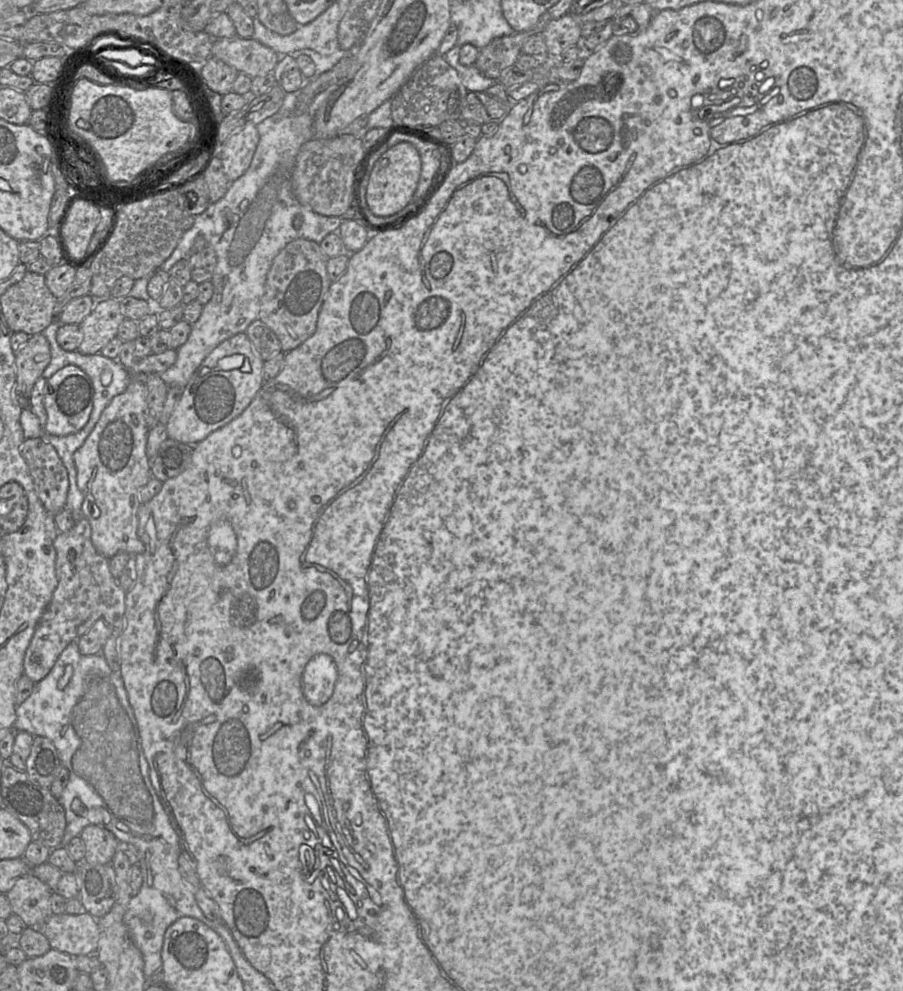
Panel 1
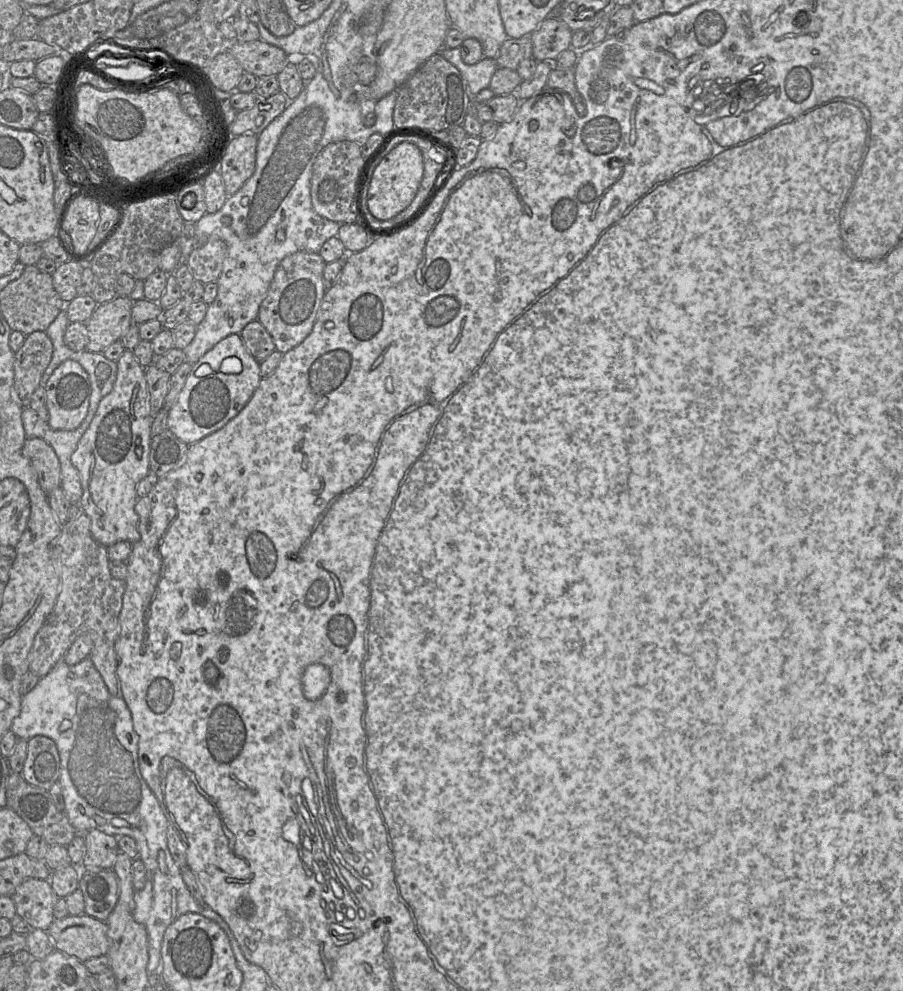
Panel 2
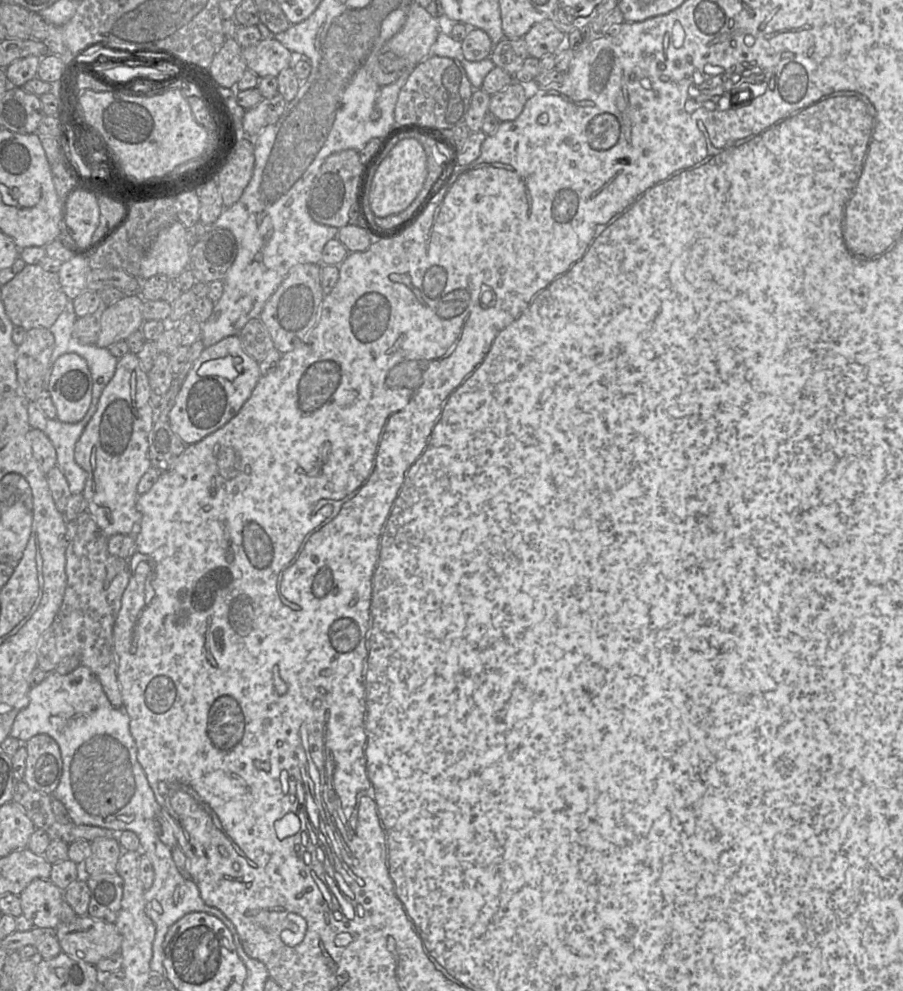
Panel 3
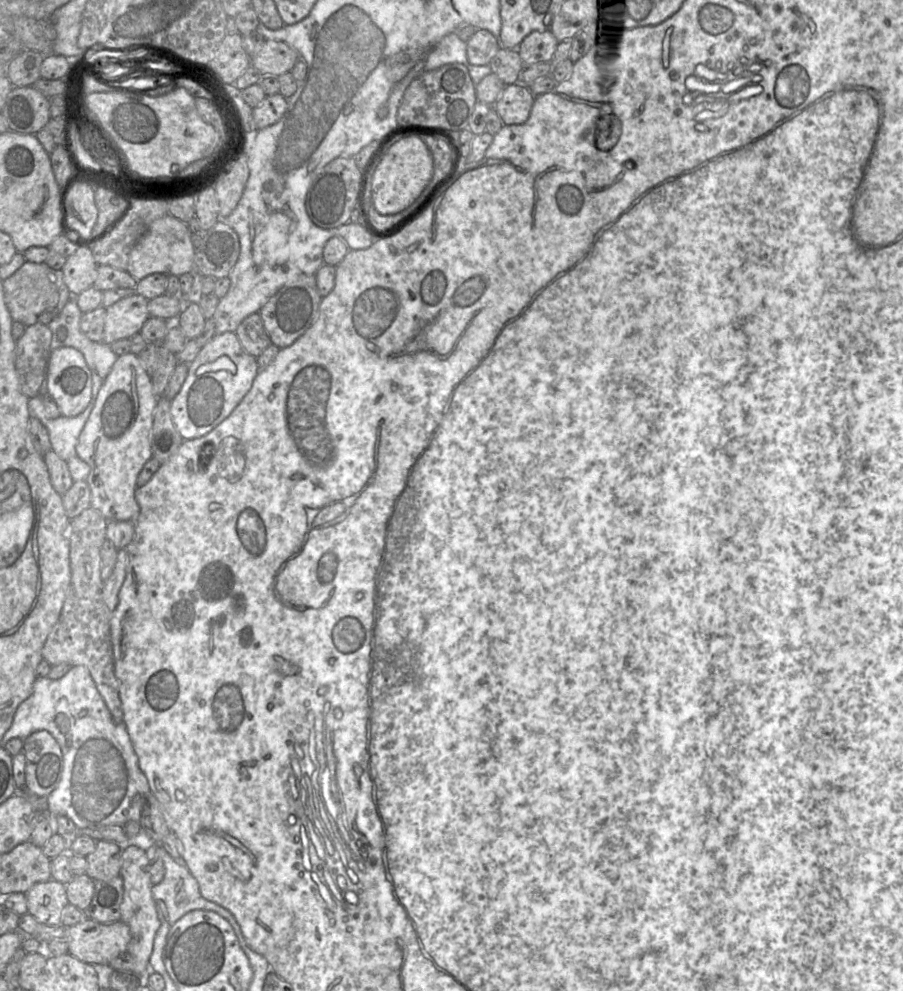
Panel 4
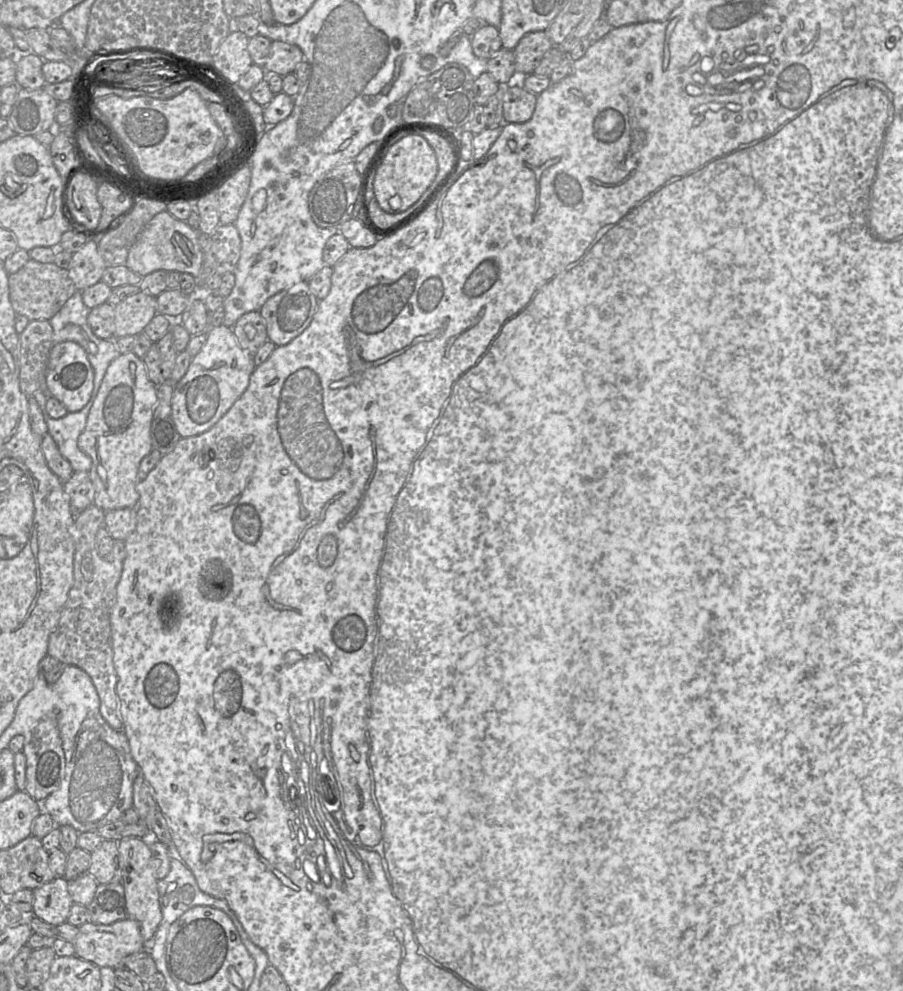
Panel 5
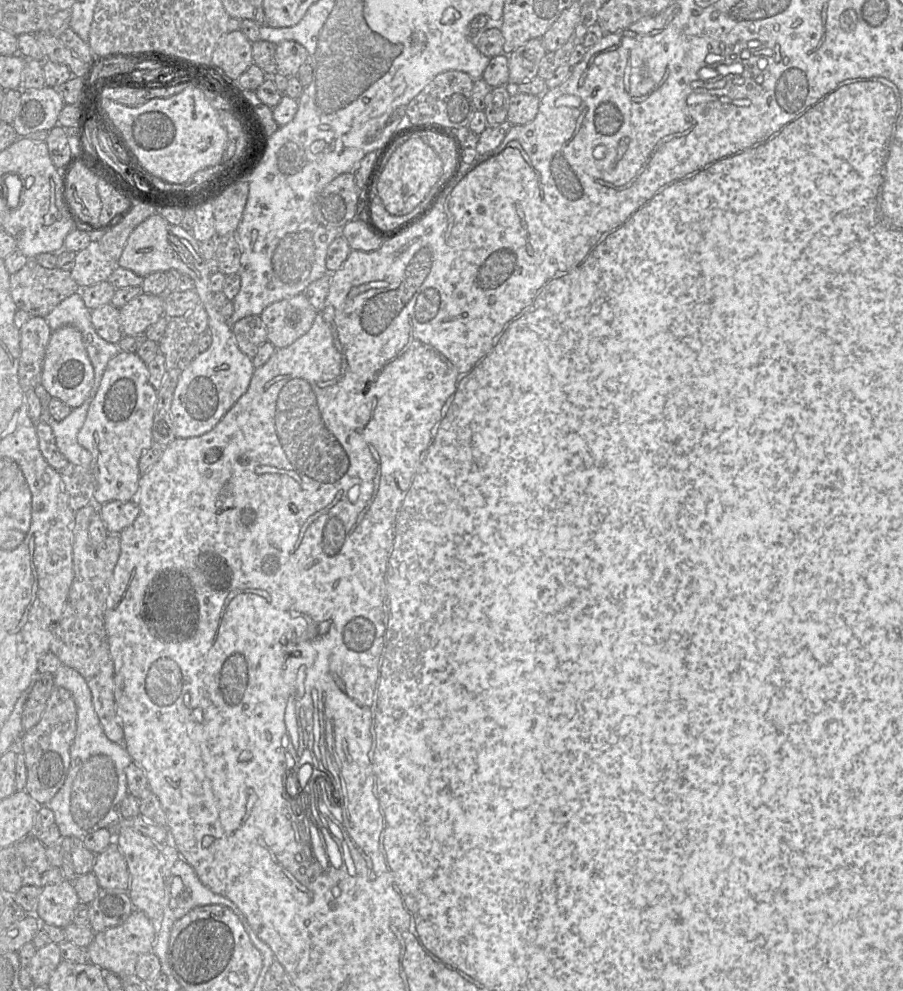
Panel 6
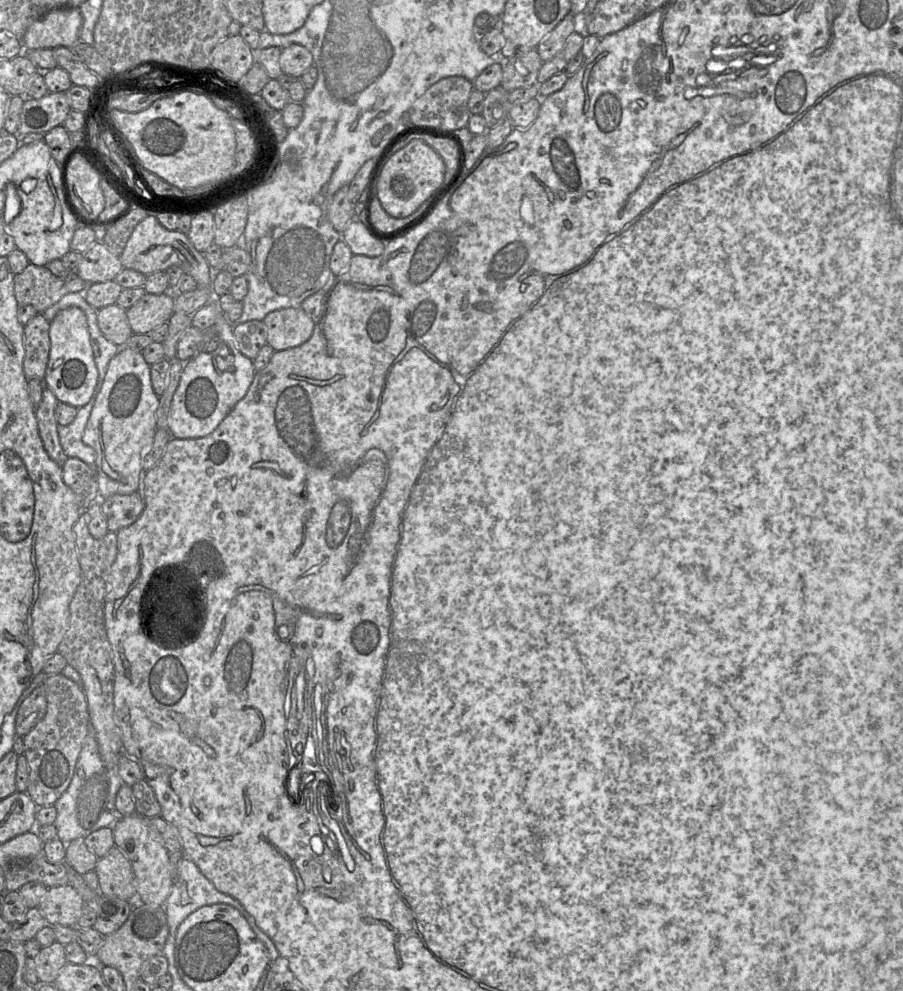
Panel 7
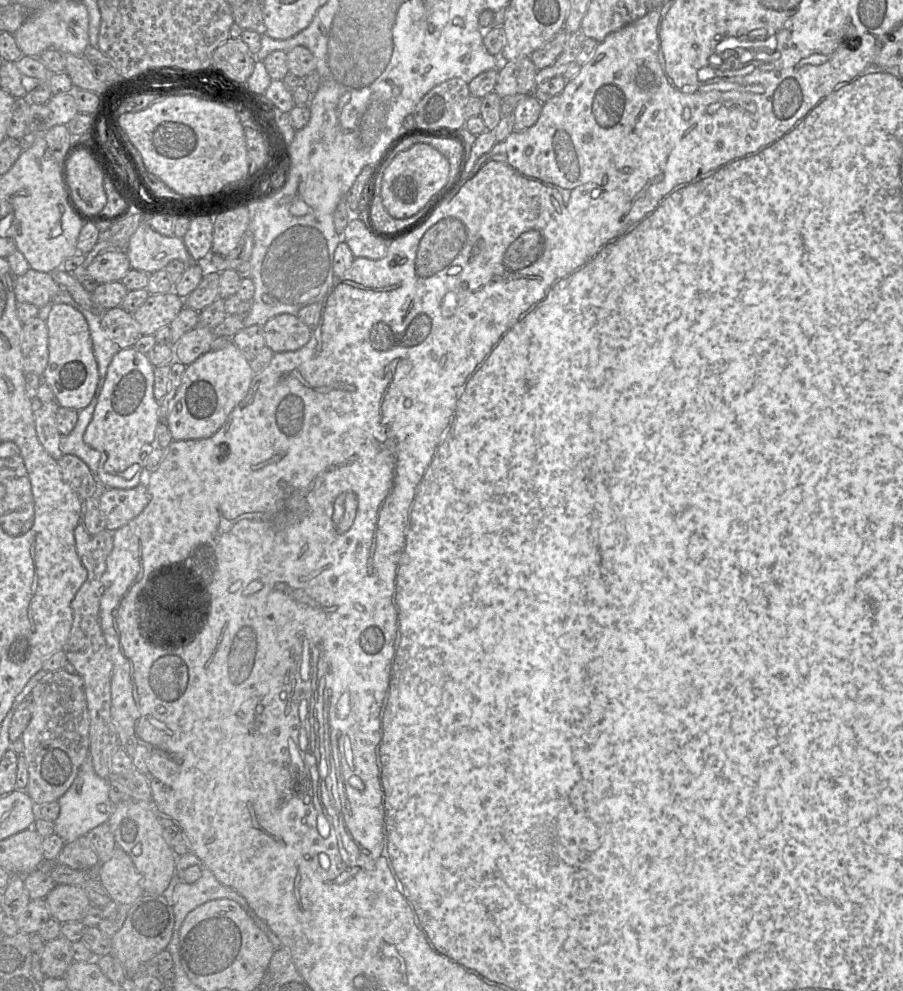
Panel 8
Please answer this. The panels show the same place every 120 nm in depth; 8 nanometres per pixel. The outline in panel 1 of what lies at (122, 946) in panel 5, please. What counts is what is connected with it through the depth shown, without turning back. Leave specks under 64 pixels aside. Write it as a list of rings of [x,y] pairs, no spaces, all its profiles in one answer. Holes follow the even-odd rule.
[[[84,911],[80,914],[52,914],[43,924],[50,947],[71,956],[96,954],[100,929],[98,920]]]

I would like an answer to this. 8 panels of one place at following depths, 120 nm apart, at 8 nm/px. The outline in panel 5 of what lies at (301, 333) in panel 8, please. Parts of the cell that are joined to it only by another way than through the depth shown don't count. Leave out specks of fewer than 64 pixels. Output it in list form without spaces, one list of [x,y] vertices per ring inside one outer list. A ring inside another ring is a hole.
[[[299,282],[270,297],[259,310],[266,322],[268,341],[277,347],[290,343],[311,324],[318,305],[308,282]]]

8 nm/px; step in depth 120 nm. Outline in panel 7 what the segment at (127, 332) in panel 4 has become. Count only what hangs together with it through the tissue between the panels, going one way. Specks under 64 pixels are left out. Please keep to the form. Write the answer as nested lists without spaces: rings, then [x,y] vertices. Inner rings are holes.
[[[145,293],[126,310],[133,334],[149,334],[168,320],[174,313],[174,294]]]

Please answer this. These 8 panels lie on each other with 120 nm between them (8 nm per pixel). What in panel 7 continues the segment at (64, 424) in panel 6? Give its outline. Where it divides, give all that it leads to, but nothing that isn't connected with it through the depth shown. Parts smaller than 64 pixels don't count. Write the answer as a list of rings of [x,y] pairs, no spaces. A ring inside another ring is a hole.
[[[97,397],[78,408],[75,419],[66,426],[58,425],[58,437],[64,454],[70,458],[78,458],[89,466],[94,466],[96,452],[82,442],[82,436]]]

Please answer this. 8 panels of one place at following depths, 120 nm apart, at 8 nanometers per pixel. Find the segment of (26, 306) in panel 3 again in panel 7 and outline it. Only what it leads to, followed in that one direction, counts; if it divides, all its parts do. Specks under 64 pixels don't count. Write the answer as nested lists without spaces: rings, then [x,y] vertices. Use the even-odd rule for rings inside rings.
[[[29,263],[19,274],[14,275],[14,296],[18,306],[32,306],[38,314],[57,303],[63,296],[69,293],[84,293],[88,284],[75,273],[69,273],[66,277],[57,277],[46,266]]]

